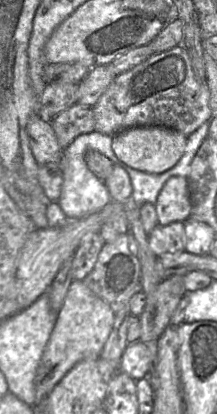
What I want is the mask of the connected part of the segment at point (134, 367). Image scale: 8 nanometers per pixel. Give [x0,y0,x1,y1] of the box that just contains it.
[120,341,154,381]

